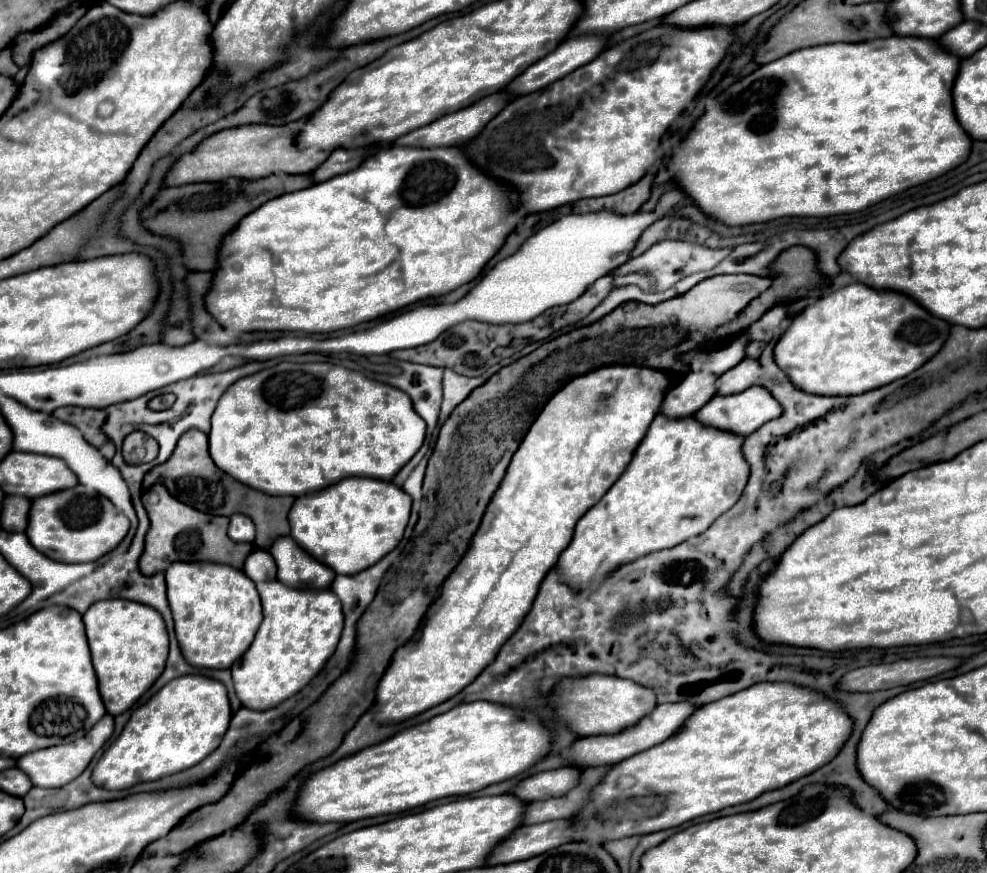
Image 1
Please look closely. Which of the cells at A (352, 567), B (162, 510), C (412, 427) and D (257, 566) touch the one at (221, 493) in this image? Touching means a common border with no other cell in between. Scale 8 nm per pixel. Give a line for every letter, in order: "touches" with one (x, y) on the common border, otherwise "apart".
A: touches (287, 516)
B: touches (183, 502)
C: touches (237, 479)
D: touches (261, 548)

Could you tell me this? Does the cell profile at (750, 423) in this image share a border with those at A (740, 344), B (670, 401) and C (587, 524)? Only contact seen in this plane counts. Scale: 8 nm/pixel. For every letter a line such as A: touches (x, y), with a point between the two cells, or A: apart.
A: apart
B: touches (706, 403)
C: touches (718, 428)

